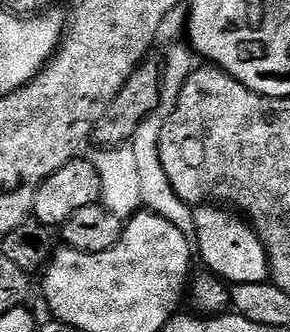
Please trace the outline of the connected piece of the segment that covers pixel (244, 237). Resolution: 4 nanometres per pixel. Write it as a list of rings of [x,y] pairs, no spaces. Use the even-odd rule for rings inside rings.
[[[216,204],[195,207],[194,246],[198,251],[199,261],[201,258],[211,273],[223,278],[228,284],[258,284],[269,281],[268,253],[264,251],[262,240],[243,217],[232,218],[231,213],[233,214],[231,209],[221,208]]]

